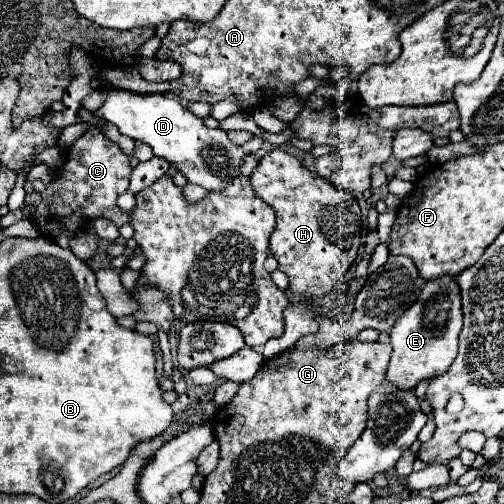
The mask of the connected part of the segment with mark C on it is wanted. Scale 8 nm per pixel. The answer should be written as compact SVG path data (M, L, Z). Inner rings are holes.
M89 127L89 131L67 151L63 171L43 193L27 193L23 209L29 211L29 219L43 233L43 237L71 249L79 259L85 261L91 259L99 249L99 237L91 229L91 219L105 217L117 227L129 223L129 213L117 209L117 195L127 191L129 175L129 157L101 131Z

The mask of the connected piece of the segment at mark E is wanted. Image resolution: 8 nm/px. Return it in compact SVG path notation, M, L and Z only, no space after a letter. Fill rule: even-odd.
M439 277L427 281L417 303L411 309L407 309L391 329L393 357L385 373L389 383L403 391L409 391L415 389L425 379L435 379L443 375L447 367L451 367L457 355L461 327L463 327L463 311L457 281L451 277Z

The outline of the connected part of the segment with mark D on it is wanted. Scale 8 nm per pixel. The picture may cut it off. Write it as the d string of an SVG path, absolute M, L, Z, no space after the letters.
M107 91L105 105L97 111L99 117L113 123L121 135L141 141L153 149L153 155L175 165L189 183L201 185L205 191L221 191L239 177L239 167L245 155L261 149L265 139L255 135L245 145L233 145L225 131L207 129L199 117L179 103L173 95L135 95L131 91Z

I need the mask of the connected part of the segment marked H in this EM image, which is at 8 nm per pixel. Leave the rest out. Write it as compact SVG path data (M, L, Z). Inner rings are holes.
M273 149L265 153L251 175L251 185L273 211L275 211L275 229L271 233L271 253L279 261L279 269L289 277L289 289L303 293L309 299L323 297L331 293L339 281L343 281L347 269L357 257L361 245L361 209L357 199L351 193L341 191L323 177L311 173L299 159L293 155Z

